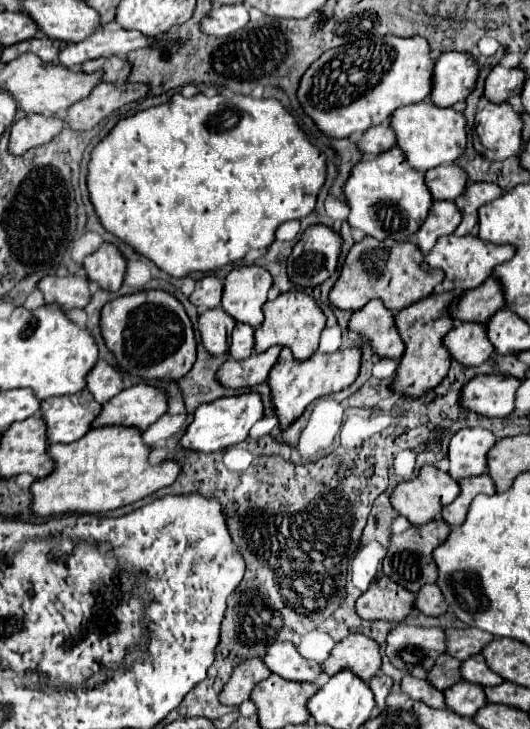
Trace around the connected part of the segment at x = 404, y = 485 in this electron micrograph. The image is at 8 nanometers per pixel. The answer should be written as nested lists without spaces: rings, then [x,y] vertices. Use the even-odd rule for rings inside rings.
[[[422,466],[420,474],[416,478],[406,480],[406,482],[400,482],[394,488],[394,492],[390,496],[390,502],[414,526],[424,526],[424,524],[432,522],[436,516],[440,516],[442,514],[442,508],[448,506],[450,502],[454,502],[454,498],[458,494],[460,494],[460,486],[458,486],[456,480],[450,478],[448,472],[442,472],[436,466]]]

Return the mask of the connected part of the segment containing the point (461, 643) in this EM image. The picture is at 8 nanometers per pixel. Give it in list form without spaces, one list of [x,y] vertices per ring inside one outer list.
[[[448,628],[448,654],[452,654],[458,660],[468,660],[474,654],[480,654],[492,640],[494,636],[488,632],[482,632],[478,628]]]

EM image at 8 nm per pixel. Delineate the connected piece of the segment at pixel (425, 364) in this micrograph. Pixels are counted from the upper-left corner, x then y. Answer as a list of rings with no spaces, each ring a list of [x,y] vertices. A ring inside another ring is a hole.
[[[444,292],[440,296],[428,296],[394,314],[398,334],[406,346],[400,358],[398,370],[394,374],[394,380],[390,382],[390,388],[396,394],[408,396],[408,398],[420,398],[432,388],[436,388],[448,374],[450,354],[444,348],[442,338],[454,326],[454,322],[448,318],[448,304],[452,302],[452,298],[454,298],[454,292]]]

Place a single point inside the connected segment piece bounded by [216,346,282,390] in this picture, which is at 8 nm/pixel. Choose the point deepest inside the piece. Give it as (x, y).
(254, 370)

